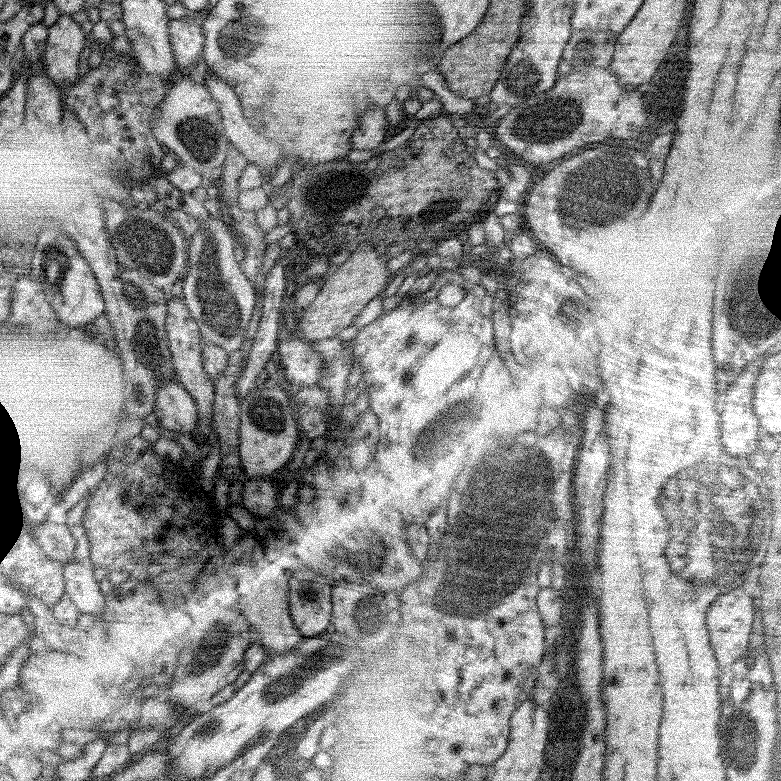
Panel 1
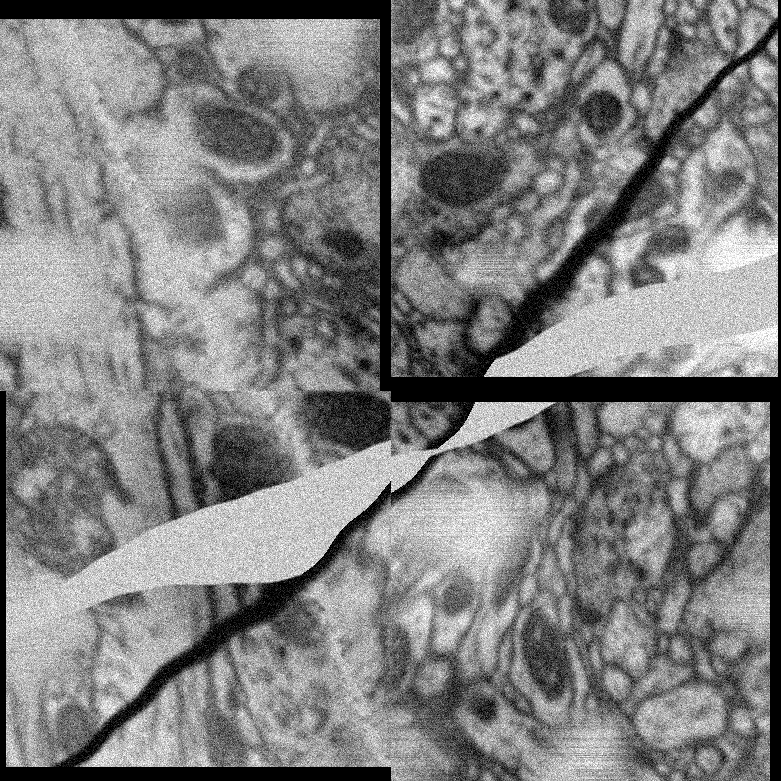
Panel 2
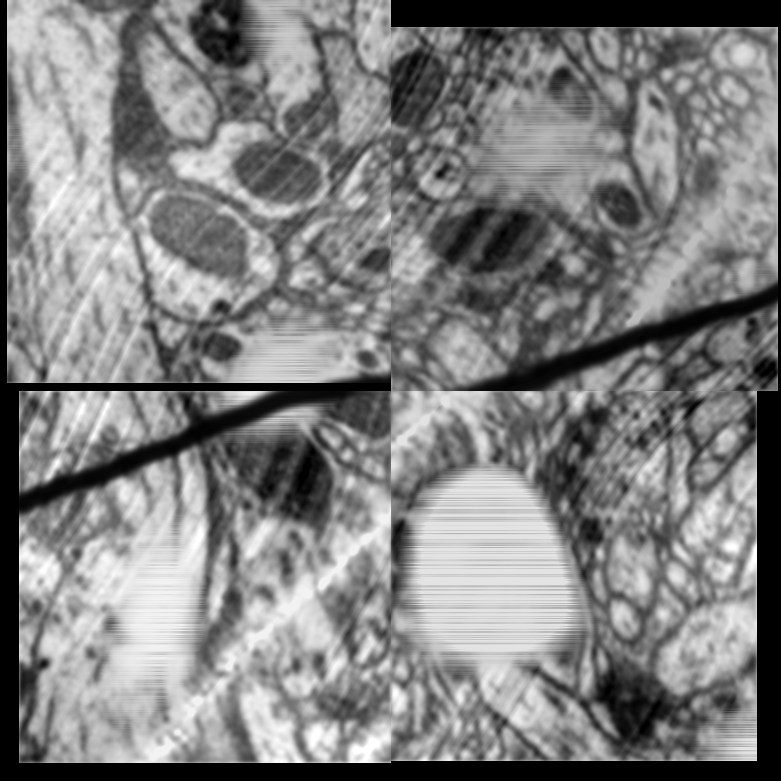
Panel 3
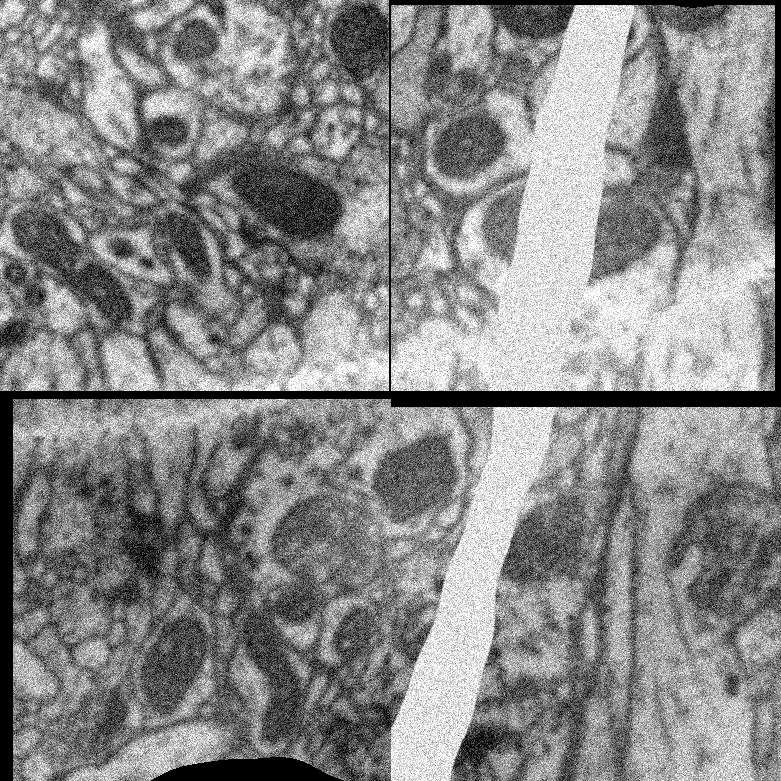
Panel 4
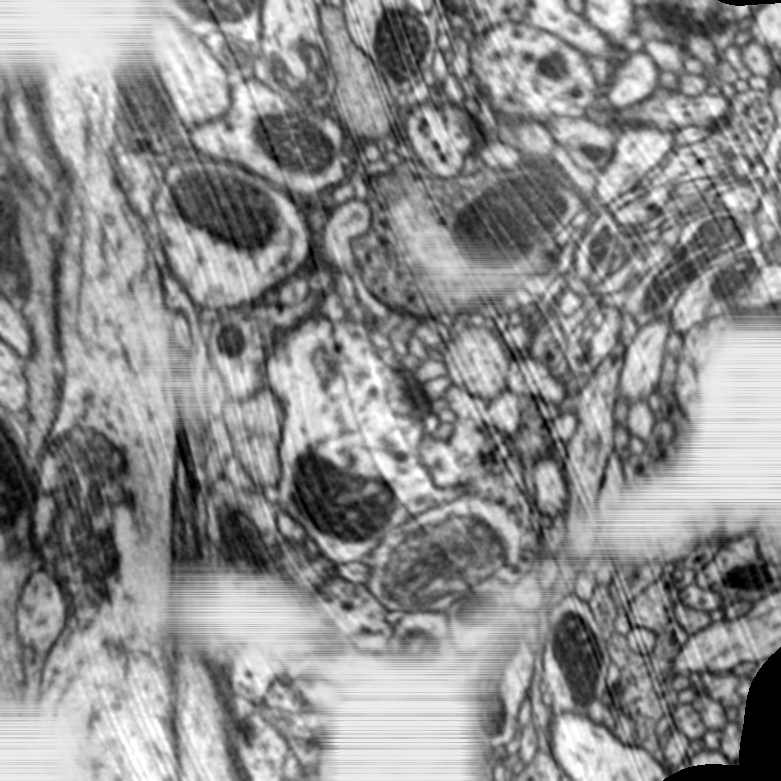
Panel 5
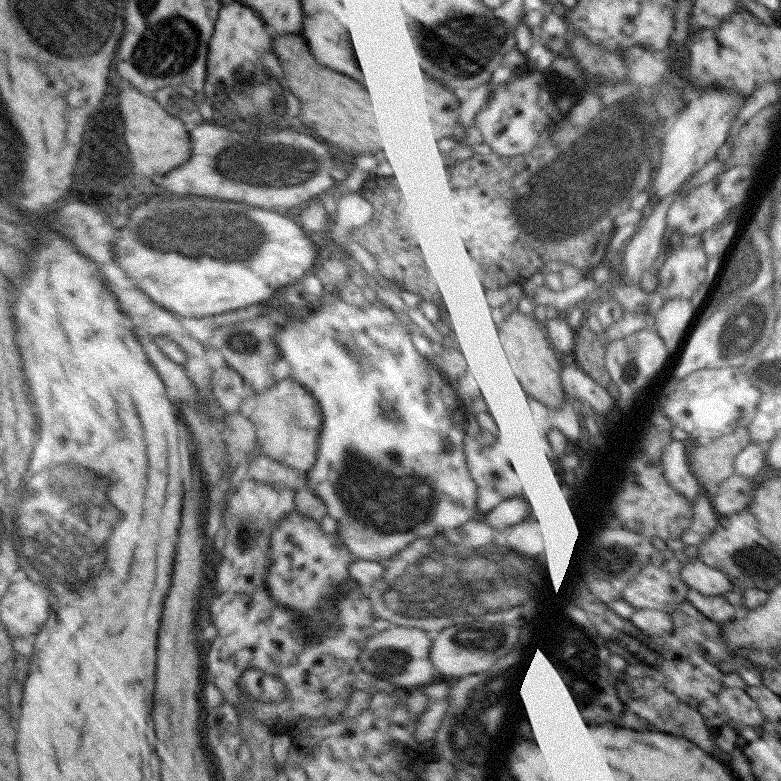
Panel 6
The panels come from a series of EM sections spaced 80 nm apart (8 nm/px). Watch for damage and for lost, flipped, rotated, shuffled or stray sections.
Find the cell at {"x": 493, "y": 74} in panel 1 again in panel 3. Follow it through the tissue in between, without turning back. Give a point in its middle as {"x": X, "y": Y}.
{"x": 368, "y": 112}

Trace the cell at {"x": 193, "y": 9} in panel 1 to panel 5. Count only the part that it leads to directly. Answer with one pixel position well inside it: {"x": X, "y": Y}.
{"x": 609, "y": 10}

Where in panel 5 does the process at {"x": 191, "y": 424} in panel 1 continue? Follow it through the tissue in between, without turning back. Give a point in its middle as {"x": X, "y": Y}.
{"x": 643, "y": 362}

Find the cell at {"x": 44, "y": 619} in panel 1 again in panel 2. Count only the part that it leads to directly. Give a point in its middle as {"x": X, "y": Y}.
{"x": 662, "y": 675}

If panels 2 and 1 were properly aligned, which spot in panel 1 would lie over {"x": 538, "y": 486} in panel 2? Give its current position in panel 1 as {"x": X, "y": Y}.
{"x": 256, "y": 495}

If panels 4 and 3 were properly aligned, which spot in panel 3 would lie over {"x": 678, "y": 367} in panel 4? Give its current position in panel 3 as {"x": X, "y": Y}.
{"x": 126, "y": 351}

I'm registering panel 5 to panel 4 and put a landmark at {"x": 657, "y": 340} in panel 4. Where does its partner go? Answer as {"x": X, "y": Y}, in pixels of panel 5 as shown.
{"x": 151, "y": 313}

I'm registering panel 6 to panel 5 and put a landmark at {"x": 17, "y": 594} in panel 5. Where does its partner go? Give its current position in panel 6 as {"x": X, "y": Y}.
{"x": 2, "y": 595}

